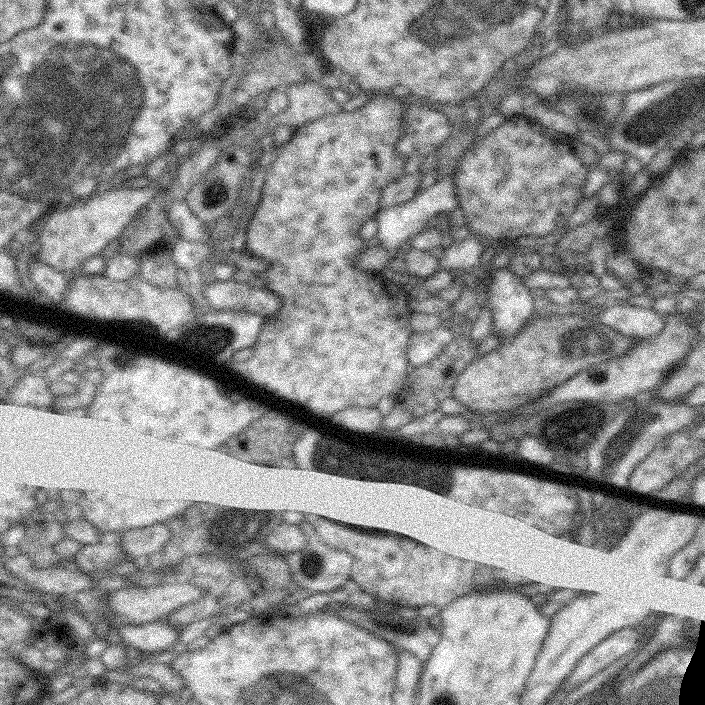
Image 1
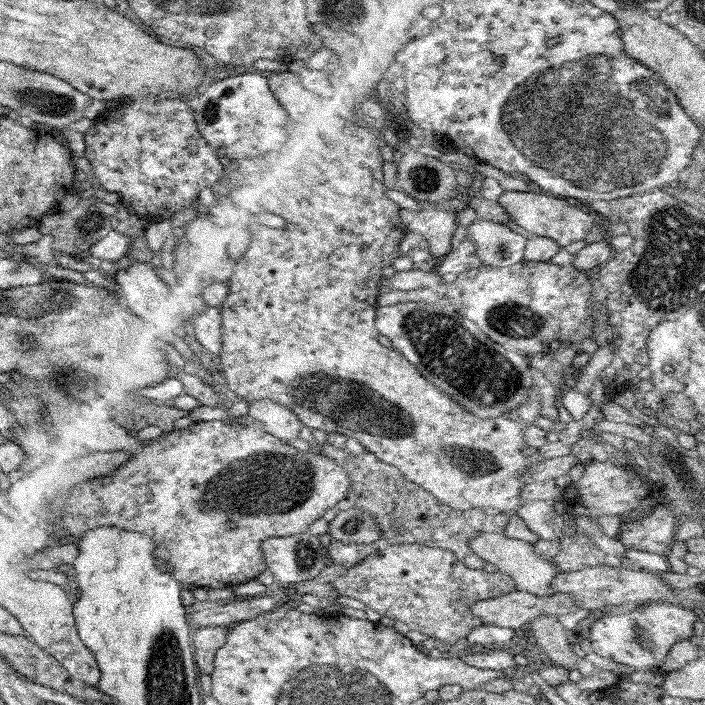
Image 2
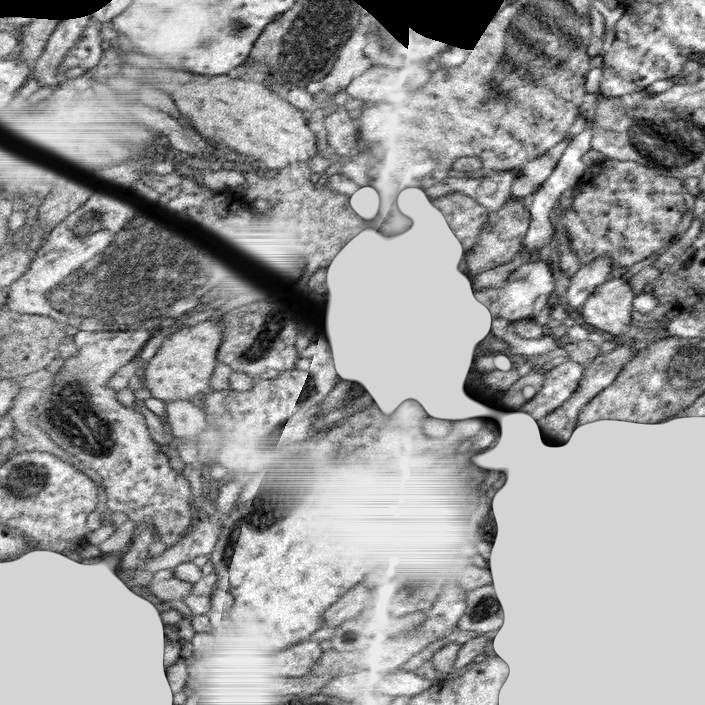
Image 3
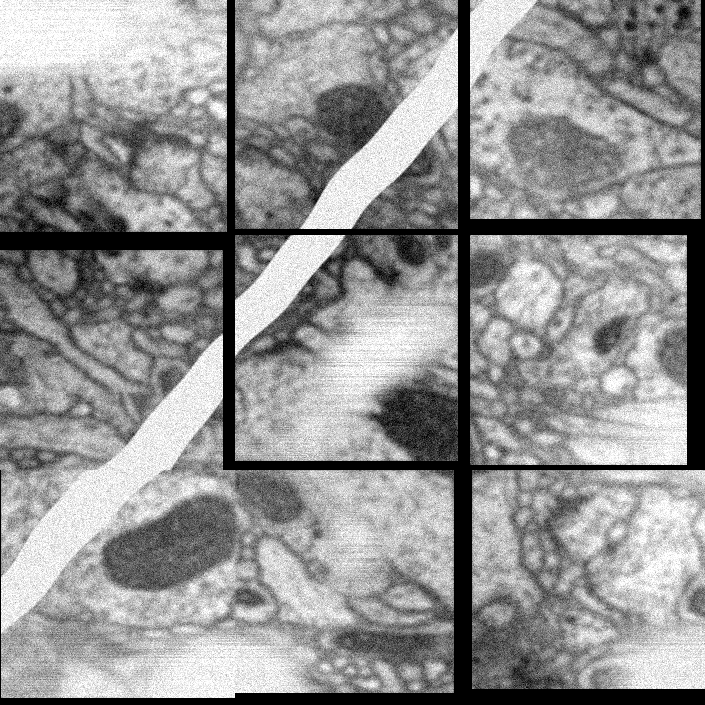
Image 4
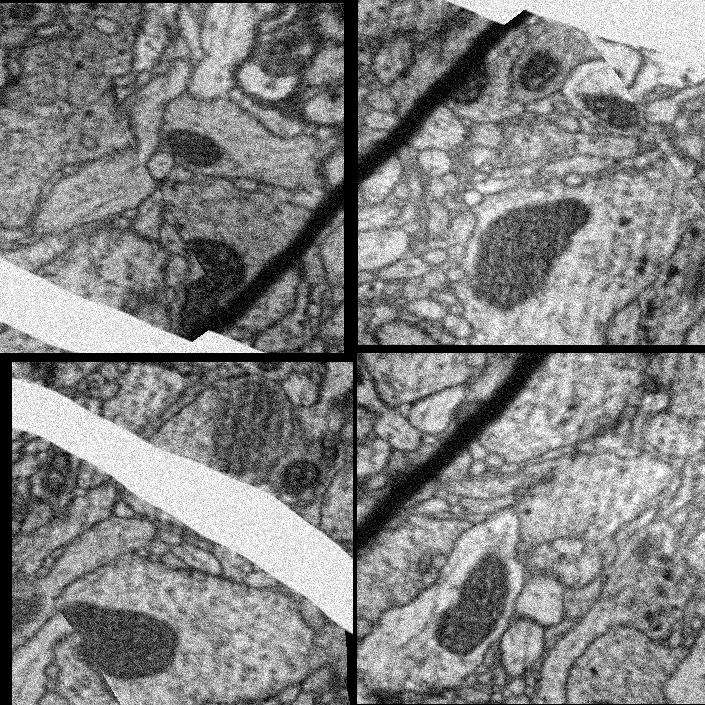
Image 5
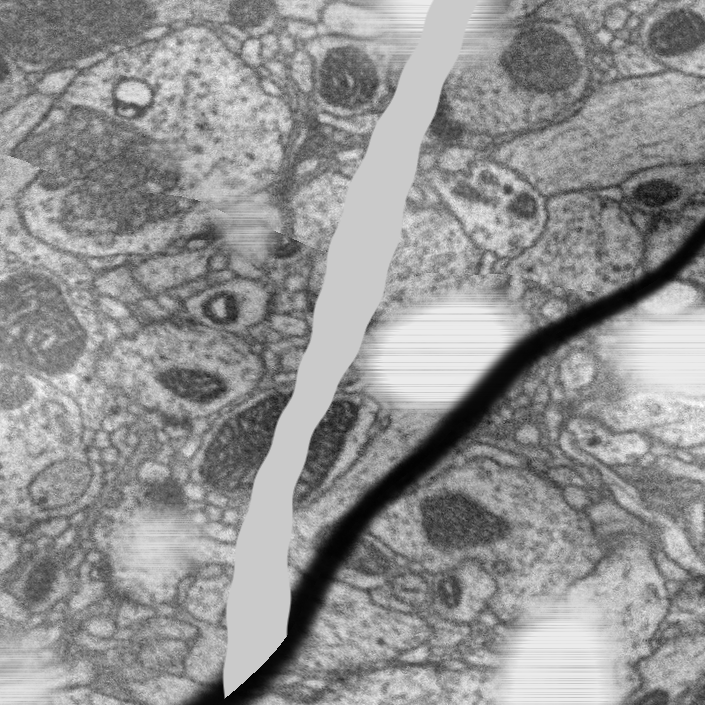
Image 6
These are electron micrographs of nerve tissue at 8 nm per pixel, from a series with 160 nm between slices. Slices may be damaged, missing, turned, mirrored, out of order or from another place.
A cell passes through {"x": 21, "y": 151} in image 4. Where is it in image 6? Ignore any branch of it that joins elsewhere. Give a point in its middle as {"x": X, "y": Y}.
{"x": 587, "y": 257}

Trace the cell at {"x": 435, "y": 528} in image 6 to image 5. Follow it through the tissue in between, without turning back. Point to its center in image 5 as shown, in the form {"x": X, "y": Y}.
{"x": 147, "y": 636}

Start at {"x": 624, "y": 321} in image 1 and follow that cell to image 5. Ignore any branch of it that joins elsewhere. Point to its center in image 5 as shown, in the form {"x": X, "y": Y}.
{"x": 299, "y": 389}

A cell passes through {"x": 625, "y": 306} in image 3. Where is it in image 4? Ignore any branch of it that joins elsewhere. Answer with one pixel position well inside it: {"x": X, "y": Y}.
{"x": 52, "y": 270}

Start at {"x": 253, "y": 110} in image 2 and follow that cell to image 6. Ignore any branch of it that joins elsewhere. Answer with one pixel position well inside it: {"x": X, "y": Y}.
{"x": 499, "y": 209}

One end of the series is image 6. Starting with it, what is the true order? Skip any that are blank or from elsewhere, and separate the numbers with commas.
6, 2, 1, 3, 4, 5

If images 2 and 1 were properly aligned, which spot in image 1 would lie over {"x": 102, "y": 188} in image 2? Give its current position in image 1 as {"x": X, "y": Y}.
{"x": 551, "y": 226}

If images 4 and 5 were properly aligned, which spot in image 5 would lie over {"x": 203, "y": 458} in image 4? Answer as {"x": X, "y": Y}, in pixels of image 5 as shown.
{"x": 37, "y": 533}

